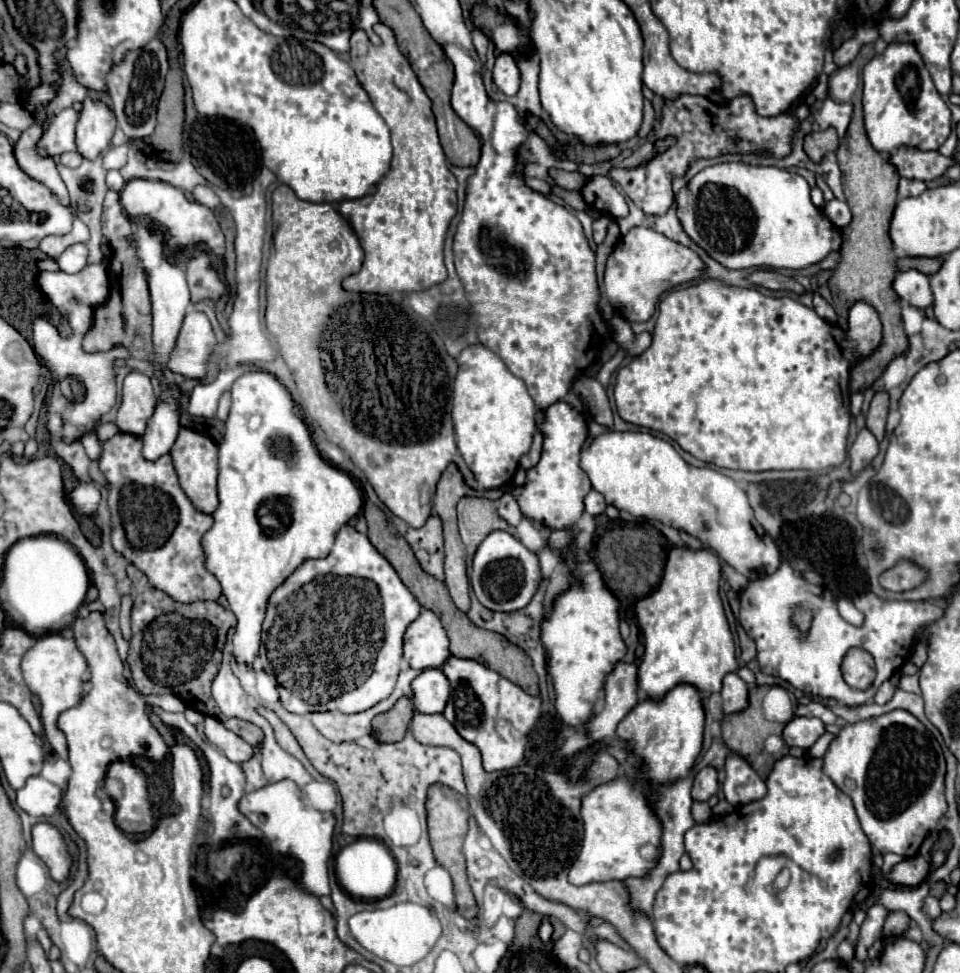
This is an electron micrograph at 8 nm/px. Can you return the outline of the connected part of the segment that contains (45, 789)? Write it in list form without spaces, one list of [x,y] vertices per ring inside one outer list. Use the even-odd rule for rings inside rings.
[[[40,775],[30,777],[26,785],[16,791],[16,805],[34,817],[54,815],[58,811],[60,799],[62,799],[62,789]]]

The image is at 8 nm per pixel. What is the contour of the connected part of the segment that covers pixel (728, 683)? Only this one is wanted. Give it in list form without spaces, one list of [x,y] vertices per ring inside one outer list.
[[[728,673],[722,679],[722,709],[724,709],[724,713],[738,713],[746,707],[748,707],[748,685],[736,673]]]

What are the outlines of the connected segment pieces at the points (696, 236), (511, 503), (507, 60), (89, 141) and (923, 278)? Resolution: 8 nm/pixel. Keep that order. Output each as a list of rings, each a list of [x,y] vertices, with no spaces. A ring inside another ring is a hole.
[[[730,161],[702,169],[676,195],[676,215],[688,237],[726,269],[804,269],[822,261],[828,253],[838,251],[842,243],[838,227],[832,225],[824,211],[810,201],[808,181],[798,173],[770,165],[762,167]]]
[[[504,493],[502,499],[498,501],[498,513],[500,513],[510,525],[518,525],[518,523],[524,519],[524,515],[522,515],[516,499],[514,499],[510,493]]]
[[[502,53],[496,59],[496,65],[492,69],[492,81],[508,97],[514,95],[514,93],[518,93],[518,87],[520,87],[520,71],[518,71],[518,65],[512,59],[512,55]]]
[[[86,97],[82,105],[84,109],[76,125],[76,147],[84,159],[92,161],[104,149],[110,147],[116,121],[114,121],[114,113],[102,101],[94,101]]]
[[[914,269],[898,273],[898,277],[894,281],[894,291],[898,293],[900,299],[904,299],[906,303],[910,303],[912,307],[918,307],[918,309],[926,309],[934,303],[928,275],[914,271]]]

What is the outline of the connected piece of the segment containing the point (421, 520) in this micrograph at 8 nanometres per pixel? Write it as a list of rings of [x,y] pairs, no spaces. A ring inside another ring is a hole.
[[[280,185],[272,193],[272,213],[274,247],[266,271],[266,325],[268,331],[276,337],[280,355],[284,357],[288,369],[294,375],[306,411],[322,427],[326,439],[342,447],[350,455],[352,463],[360,471],[364,471],[380,501],[394,515],[404,519],[410,527],[422,527],[430,517],[436,483],[450,463],[458,465],[468,487],[478,489],[474,475],[468,471],[466,463],[462,461],[462,455],[456,449],[454,427],[450,417],[454,381],[452,377],[456,377],[458,363],[454,357],[448,355],[442,339],[434,333],[430,323],[408,307],[404,295],[362,295],[348,293],[342,289],[342,279],[360,271],[364,251],[350,225],[334,207],[330,207],[330,203],[302,201],[288,185]],[[334,301],[348,303],[336,307],[336,311],[330,315],[330,309],[334,309]],[[324,339],[328,339],[328,347],[324,345]],[[322,361],[326,369],[326,381],[322,373]],[[326,383],[334,385],[330,389],[334,389],[334,395],[342,405],[346,421],[342,421],[342,411],[338,409],[338,405],[332,405],[334,401],[330,401],[330,391]]]

